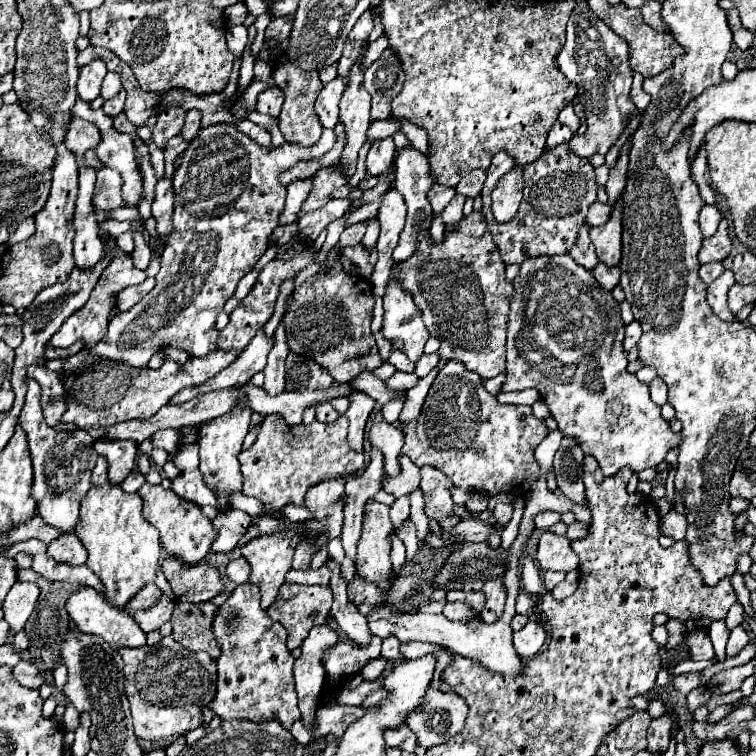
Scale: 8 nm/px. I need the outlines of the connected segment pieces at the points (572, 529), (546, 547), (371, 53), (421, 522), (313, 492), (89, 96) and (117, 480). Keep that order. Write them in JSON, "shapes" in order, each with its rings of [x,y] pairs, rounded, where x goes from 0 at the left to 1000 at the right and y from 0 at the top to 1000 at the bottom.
{"shapes":[[[[759,689],[757,694],[751,694],[749,710],[751,710],[754,716],[759,716],[759,713],[770,713],[775,705],[778,705],[778,697],[775,697],[772,692],[765,692],[765,689]]],[[[720,702],[712,718],[709,742],[717,755],[757,755],[765,750],[765,734],[749,710]]],[[[505,46],[505,49],[500,49],[497,54],[487,57],[487,67],[484,67],[484,73],[481,73],[484,89],[492,86],[492,83],[505,73],[505,67],[508,67],[511,62],[513,62],[513,49],[511,49],[511,46]]],[[[548,647],[542,655],[542,687],[545,692],[550,694],[550,710],[553,710],[553,726],[561,726],[563,721],[563,708],[569,702],[566,697],[566,684],[561,679],[561,660],[558,660],[558,649],[556,647]]],[[[431,634],[405,652],[405,673],[415,681],[415,687],[429,687],[434,692],[442,689],[442,710],[450,708],[452,697],[452,665],[450,657],[455,652],[452,634]]],[[[127,78],[111,89],[106,89],[106,104],[103,104],[103,128],[108,134],[124,134],[132,126],[132,112],[140,99],[140,86]]],[[[127,583],[124,594],[143,610],[143,634],[148,642],[159,642],[180,612],[183,589],[175,583]]]]}

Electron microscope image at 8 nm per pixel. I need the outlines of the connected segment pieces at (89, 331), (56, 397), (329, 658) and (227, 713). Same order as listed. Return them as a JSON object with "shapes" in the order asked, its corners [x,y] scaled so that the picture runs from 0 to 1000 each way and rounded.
{"shapes":[[[[151,340],[146,345],[146,351],[138,356],[138,364],[130,369],[119,396],[114,398],[111,406],[106,406],[103,411],[98,411],[85,427],[82,433],[63,448],[61,459],[93,459],[98,451],[108,451],[111,456],[122,456],[122,454],[130,454],[135,446],[138,446],[138,438],[143,433],[143,411],[148,411],[151,401],[153,401],[153,388],[161,385],[164,380],[169,377],[185,377],[188,372],[193,369],[193,361],[180,356],[175,351],[175,343],[161,343],[161,340]]],[[[40,483],[37,496],[42,496],[56,512],[56,544],[61,560],[74,570],[101,570],[101,562],[82,557],[82,549],[90,541],[90,520],[85,507],[77,504],[77,493],[61,488],[58,483]]],[[[492,843],[492,851],[487,856],[463,853],[463,851],[444,851],[431,866],[431,906],[426,914],[426,922],[434,922],[444,909],[450,909],[460,896],[466,896],[474,885],[479,885],[489,872],[497,872],[503,866],[503,843]]],[[[323,771],[304,784],[299,798],[288,803],[280,837],[294,858],[294,866],[286,874],[288,901],[278,938],[296,954],[328,951],[347,956],[365,951],[384,964],[384,959],[397,951],[386,896],[389,869],[378,858],[378,832],[360,821],[344,803],[344,782],[339,774]]]]}

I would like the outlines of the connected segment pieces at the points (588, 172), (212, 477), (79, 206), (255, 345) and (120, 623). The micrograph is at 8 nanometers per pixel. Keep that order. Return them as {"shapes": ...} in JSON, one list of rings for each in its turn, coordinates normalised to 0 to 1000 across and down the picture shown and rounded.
{"shapes":[[[[743,189],[733,197],[722,197],[714,210],[706,216],[693,218],[693,263],[688,269],[688,279],[683,290],[672,295],[659,295],[651,287],[648,279],[648,253],[659,242],[659,237],[672,229],[680,221],[677,205],[669,200],[659,200],[651,208],[648,221],[643,224],[643,239],[638,250],[638,284],[646,295],[646,306],[651,308],[651,316],[664,337],[664,345],[669,351],[690,351],[698,340],[714,340],[714,337],[743,337],[754,335],[765,316],[767,300],[775,295],[775,282],[780,271],[788,266],[788,237],[786,237],[786,221],[780,210],[765,208],[759,200],[751,197],[751,189]]],[[[320,538],[317,544],[307,544],[302,549],[286,552],[275,560],[267,560],[265,573],[262,573],[262,589],[265,589],[265,623],[270,631],[270,639],[283,649],[286,663],[288,663],[288,676],[299,679],[304,676],[304,657],[315,649],[320,649],[320,623],[315,612],[315,599],[320,597],[323,578],[328,573],[328,560],[331,560],[331,541]]],[[[111,210],[103,213],[106,226],[106,253],[101,263],[101,279],[98,279],[98,345],[103,356],[124,356],[132,345],[138,345],[140,332],[130,313],[130,292],[122,284],[122,258],[124,258],[124,239],[127,226],[111,218]]],[[[344,438],[307,483],[302,483],[296,491],[291,491],[286,499],[275,501],[267,509],[235,517],[222,533],[225,536],[238,536],[238,533],[251,530],[254,525],[259,525],[265,520],[275,520],[275,517],[283,517],[283,515],[296,515],[296,512],[307,512],[307,509],[310,512],[323,509],[336,493],[341,493],[352,485],[352,472],[354,472],[360,456],[362,456],[362,448],[349,446],[349,440]]],[[[106,776],[103,782],[98,782],[90,790],[90,795],[87,795],[87,808],[93,811],[95,821],[101,824],[101,829],[108,837],[132,840],[151,858],[159,858],[159,856],[188,856],[188,853],[193,853],[193,837],[180,827],[180,821],[175,819],[175,813],[169,813],[167,808],[159,808],[159,806],[143,800],[143,798],[138,798],[138,790],[127,779],[122,779],[122,776]]]]}

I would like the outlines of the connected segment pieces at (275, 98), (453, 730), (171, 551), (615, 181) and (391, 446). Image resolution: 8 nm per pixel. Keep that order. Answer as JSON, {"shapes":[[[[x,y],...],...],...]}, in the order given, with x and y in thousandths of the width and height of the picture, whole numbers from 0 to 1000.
{"shapes":[[[[357,115],[354,120],[347,120],[341,126],[339,147],[349,149],[349,152],[357,152],[357,155],[368,155],[370,144],[373,144],[373,136],[376,136],[373,120],[368,115]]],[[[566,909],[558,930],[540,943],[537,959],[553,978],[553,985],[571,988],[593,980],[614,962],[614,951],[619,946],[616,927],[593,914],[579,914]]],[[[190,639],[183,647],[183,655],[190,663],[188,671],[190,687],[198,689],[212,702],[212,718],[225,737],[241,739],[249,747],[259,747],[275,734],[278,721],[286,713],[283,710],[286,702],[280,700],[280,689],[267,679],[265,671],[259,671],[259,665],[249,665],[246,660],[230,655],[225,647],[214,647],[212,642],[198,642],[198,639]]],[[[828,189],[823,194],[823,202],[820,202],[820,210],[815,216],[815,221],[807,224],[807,237],[802,242],[802,255],[804,255],[804,269],[812,274],[815,266],[820,263],[823,258],[823,250],[825,250],[825,242],[828,242],[828,226],[831,226],[831,197],[833,192]]],[[[497,546],[495,552],[495,560],[489,565],[489,586],[495,594],[505,597],[508,602],[508,620],[516,631],[526,631],[532,618],[526,612],[526,602],[529,602],[529,594],[534,589],[534,575],[532,570],[524,565],[524,562],[516,562],[505,554],[503,546]]]]}

